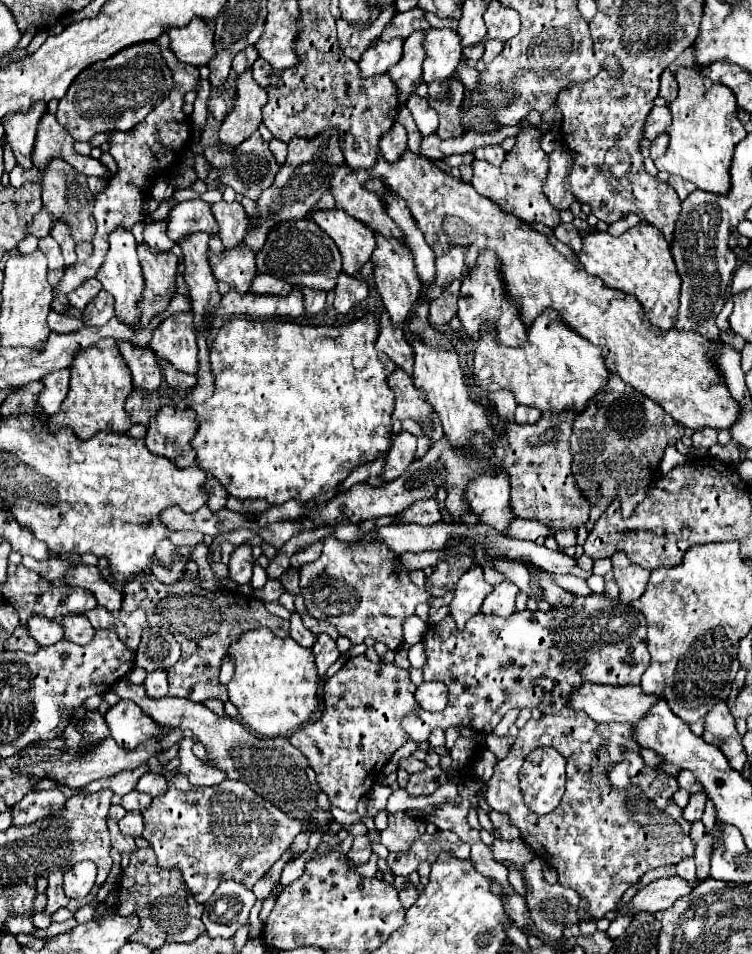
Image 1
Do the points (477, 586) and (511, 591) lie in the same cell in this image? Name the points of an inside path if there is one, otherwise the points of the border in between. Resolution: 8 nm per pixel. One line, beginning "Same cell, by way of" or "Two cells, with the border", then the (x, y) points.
Two cells, with the border (480, 612), (482, 602), (485, 601), (485, 599), (493, 592), (494, 587)

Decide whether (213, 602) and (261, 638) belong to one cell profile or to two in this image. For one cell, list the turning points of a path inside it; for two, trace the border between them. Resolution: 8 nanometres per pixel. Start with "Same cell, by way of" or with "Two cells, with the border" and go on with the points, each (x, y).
Two cells, with the border (227, 654), (229, 645), (235, 639), (238, 639), (243, 633), (256, 628), (269, 628), (274, 634), (282, 638), (290, 636)

